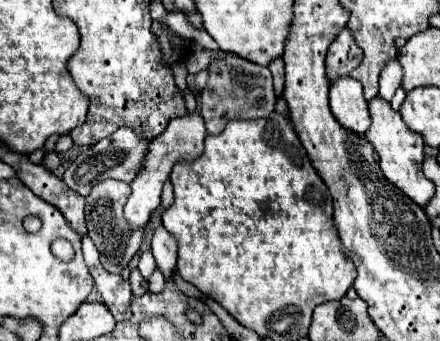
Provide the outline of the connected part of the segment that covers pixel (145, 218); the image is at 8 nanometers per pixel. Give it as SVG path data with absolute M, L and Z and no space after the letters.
M195 112L195 114L181 116L181 118L173 118L167 124L165 132L151 140L151 146L147 152L147 170L143 170L143 174L137 174L135 182L129 184L131 196L125 204L125 218L129 220L131 228L143 228L149 222L151 212L161 202L161 190L163 190L165 180L171 174L171 166L175 166L175 162L181 162L181 160L195 160L203 152L205 136L207 136L207 132L205 132L203 118Z

